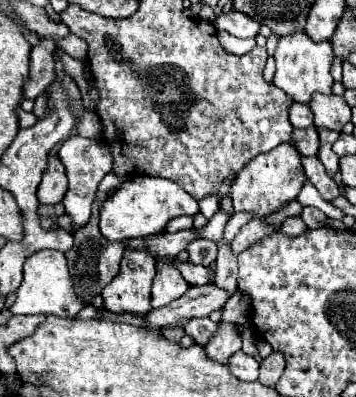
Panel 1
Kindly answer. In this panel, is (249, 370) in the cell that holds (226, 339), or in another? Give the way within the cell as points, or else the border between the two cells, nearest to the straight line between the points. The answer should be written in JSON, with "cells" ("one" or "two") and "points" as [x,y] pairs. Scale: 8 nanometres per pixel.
{"cells":"two","points":[[228,366],[229,360],[231,360],[232,355],[242,350]]}

